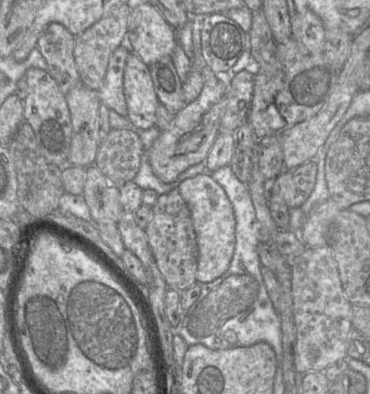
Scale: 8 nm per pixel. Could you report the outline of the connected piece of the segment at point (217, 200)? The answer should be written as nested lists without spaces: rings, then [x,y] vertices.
[[[204,172],[185,179],[178,190],[185,200],[192,216],[198,245],[197,283],[209,283],[222,276],[228,269],[235,250],[236,219],[232,204],[210,173]]]

